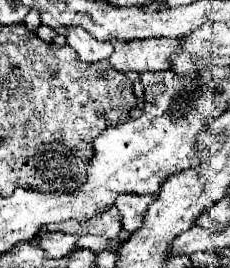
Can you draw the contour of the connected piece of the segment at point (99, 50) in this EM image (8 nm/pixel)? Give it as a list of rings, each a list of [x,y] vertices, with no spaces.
[[[68,28],[66,42],[70,48],[76,50],[82,62],[96,62],[96,58],[106,58],[112,54],[110,42],[98,42],[94,36],[90,36],[82,28]]]

